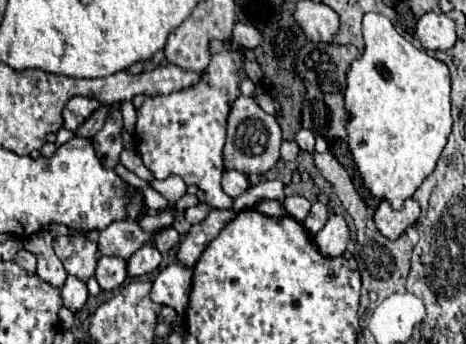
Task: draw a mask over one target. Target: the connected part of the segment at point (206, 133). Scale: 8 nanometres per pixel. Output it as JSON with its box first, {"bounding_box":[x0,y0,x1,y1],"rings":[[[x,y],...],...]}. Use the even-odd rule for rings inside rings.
{"bounding_box":[134,41,244,209],"rings":[[[214,41],[210,51],[214,57],[202,75],[204,79],[194,89],[144,99],[144,105],[138,109],[134,135],[138,139],[138,153],[156,179],[172,173],[180,175],[186,185],[198,185],[206,191],[206,203],[210,207],[232,209],[234,199],[220,187],[224,173],[222,147],[226,139],[226,113],[230,111],[230,101],[240,95],[238,85],[244,77],[242,51],[234,43],[222,45],[222,41]]]}

